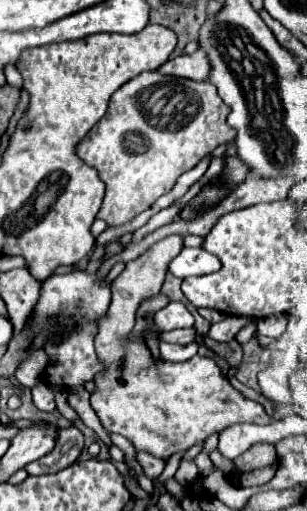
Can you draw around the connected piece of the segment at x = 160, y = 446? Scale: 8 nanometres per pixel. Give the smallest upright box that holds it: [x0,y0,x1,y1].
[90,235,270,459]

